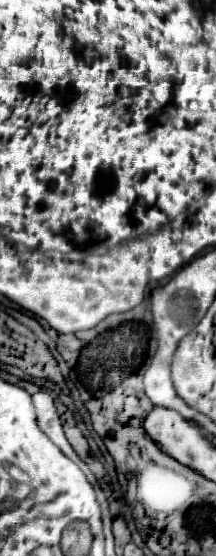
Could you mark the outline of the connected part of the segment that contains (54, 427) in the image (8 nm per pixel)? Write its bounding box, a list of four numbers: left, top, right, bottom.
[32,392,78,460]

